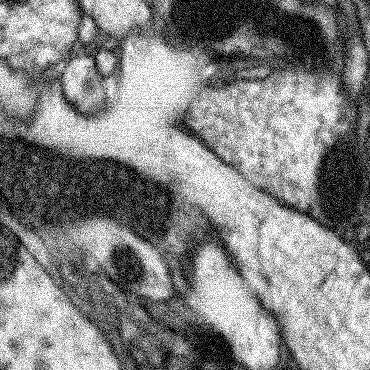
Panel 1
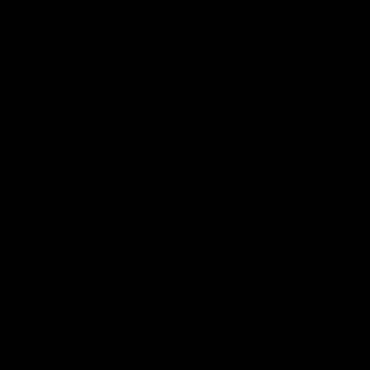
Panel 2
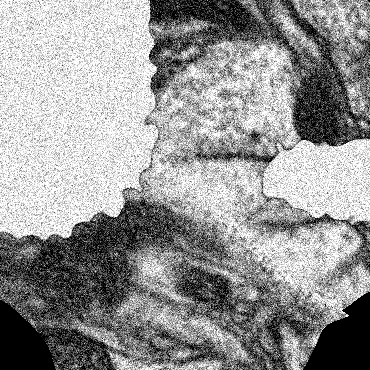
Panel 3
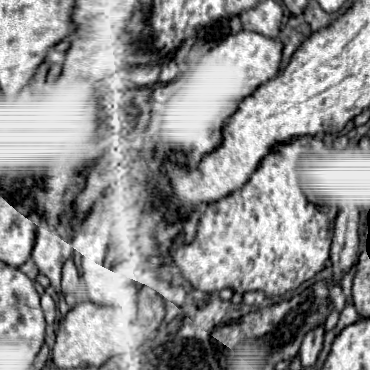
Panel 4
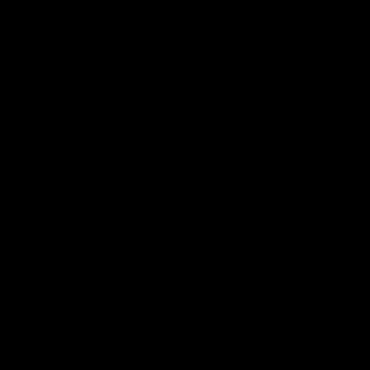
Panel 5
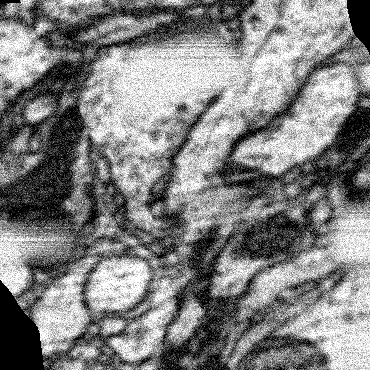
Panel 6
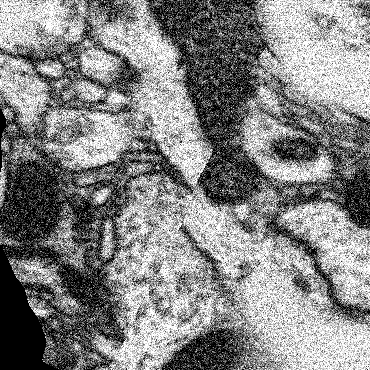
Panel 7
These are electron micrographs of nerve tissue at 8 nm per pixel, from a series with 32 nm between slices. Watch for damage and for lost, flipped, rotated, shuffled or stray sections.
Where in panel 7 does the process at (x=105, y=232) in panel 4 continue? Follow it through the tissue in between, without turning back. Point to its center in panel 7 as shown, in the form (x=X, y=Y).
(x=96, y=64)

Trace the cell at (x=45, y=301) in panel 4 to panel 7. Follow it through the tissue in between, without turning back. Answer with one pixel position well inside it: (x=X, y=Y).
(x=49, y=70)

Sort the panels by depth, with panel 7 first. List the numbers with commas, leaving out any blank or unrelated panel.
7, 1, 3, 6, 4

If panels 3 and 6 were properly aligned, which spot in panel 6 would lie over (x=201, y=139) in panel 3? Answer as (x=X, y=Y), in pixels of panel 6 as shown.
(x=157, y=154)

